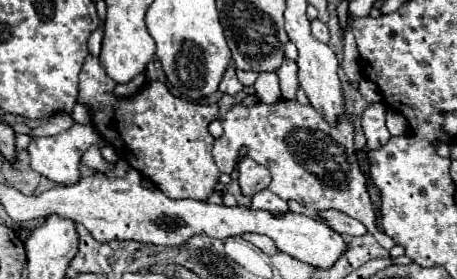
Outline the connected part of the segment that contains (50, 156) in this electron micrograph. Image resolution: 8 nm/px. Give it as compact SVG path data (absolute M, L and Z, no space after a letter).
M74 124L72 128L68 128L66 132L60 132L56 136L46 136L46 138L34 138L28 146L28 154L30 154L30 166L32 170L40 172L42 176L50 178L56 184L74 184L80 178L80 158L82 154L98 142L98 132L94 130L94 126L82 126L82 124Z

